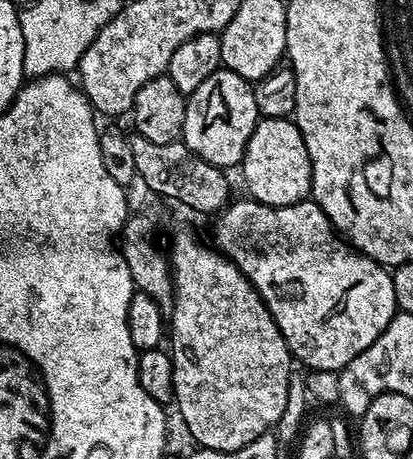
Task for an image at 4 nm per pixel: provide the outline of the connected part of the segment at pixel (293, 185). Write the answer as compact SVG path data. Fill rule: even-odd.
M261 117L255 131L251 131L251 139L245 148L245 157L241 160L239 172L245 176L248 196L254 201L261 201L264 205L294 205L306 200L313 188L311 159L307 155L307 143L303 143L303 135L296 121L288 117Z

